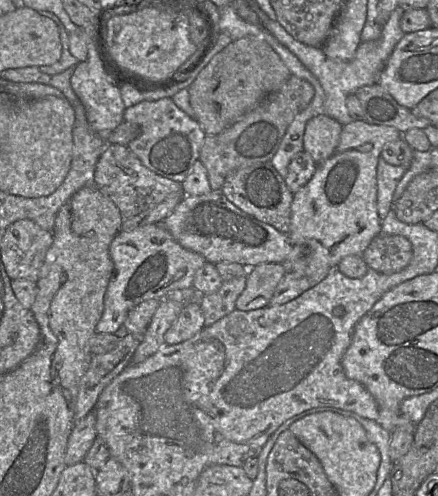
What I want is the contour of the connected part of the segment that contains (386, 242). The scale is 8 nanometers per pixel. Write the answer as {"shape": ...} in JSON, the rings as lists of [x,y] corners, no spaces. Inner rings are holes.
{"shape":[[[400,235],[375,236],[361,255],[368,268],[382,274],[404,269],[412,258],[412,245]]]}

